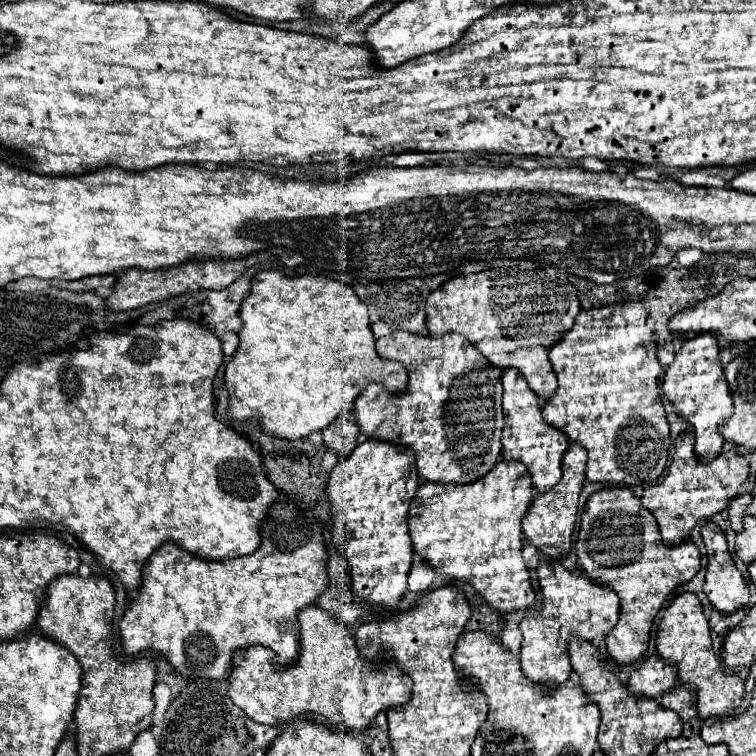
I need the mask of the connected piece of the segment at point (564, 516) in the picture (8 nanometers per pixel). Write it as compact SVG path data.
M572 444L564 458L562 458L562 480L548 490L546 494L538 494L532 504L530 510L524 518L524 538L528 544L536 546L542 554L546 554L548 558L562 558L570 552L572 542L570 536L574 532L574 522L576 522L576 506L578 506L578 496L582 490L582 484L586 480L584 474L586 468L586 450L578 444Z

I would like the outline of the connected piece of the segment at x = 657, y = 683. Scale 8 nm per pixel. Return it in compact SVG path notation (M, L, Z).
M658 656L648 658L640 668L636 668L630 674L628 686L630 694L634 696L646 696L646 698L660 698L664 692L670 692L674 686L678 686L674 666L664 662Z

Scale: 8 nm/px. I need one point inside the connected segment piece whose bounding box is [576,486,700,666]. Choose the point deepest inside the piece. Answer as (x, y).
(619, 547)

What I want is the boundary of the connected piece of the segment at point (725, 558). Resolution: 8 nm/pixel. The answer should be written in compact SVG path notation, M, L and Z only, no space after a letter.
M706 522L702 526L702 540L706 544L706 556L708 556L708 568L706 568L706 582L704 582L704 594L708 596L708 600L712 602L712 606L722 612L722 614L734 614L738 610L742 610L748 600L750 600L750 594L748 594L748 586L744 582L744 578L740 576L730 552L728 552L728 544L726 544L726 536L724 532L712 524L712 522Z

